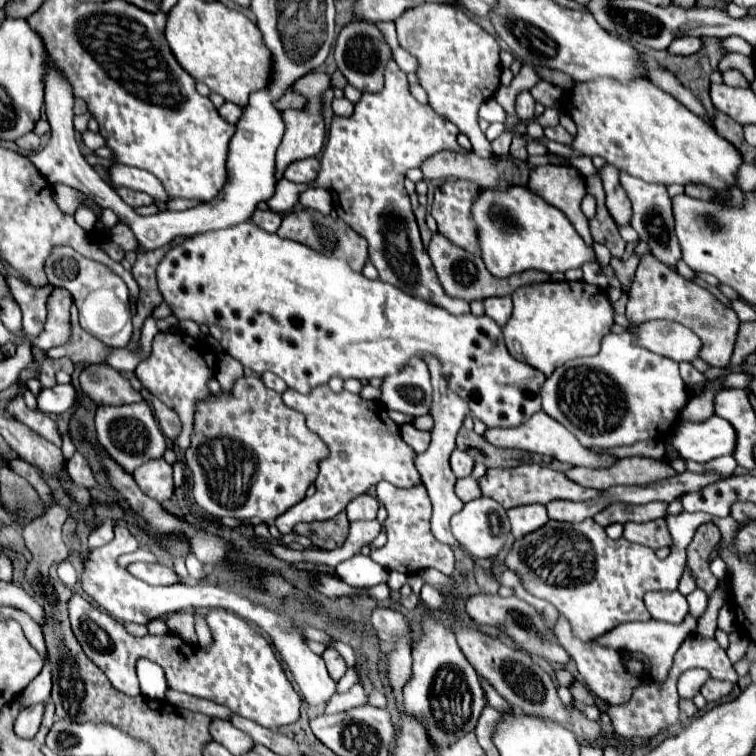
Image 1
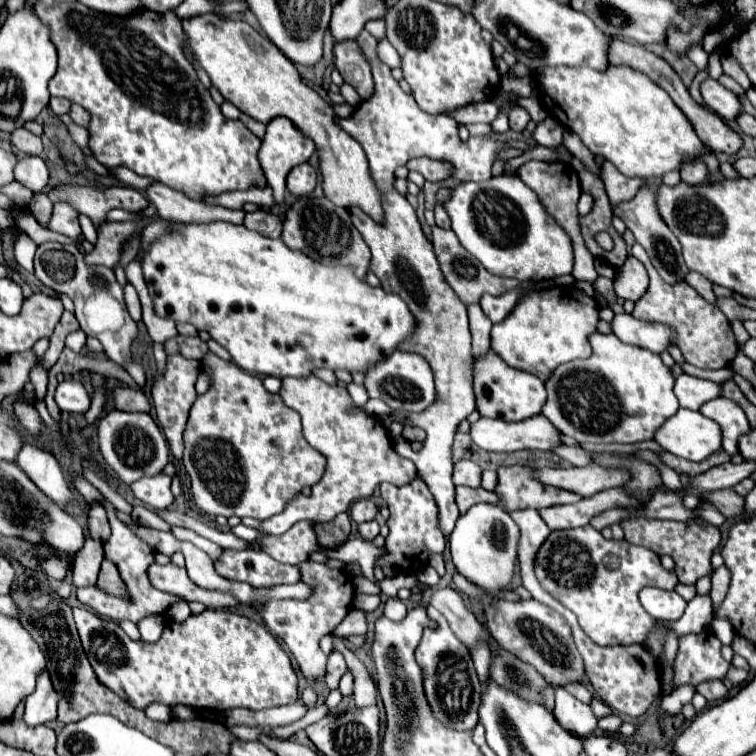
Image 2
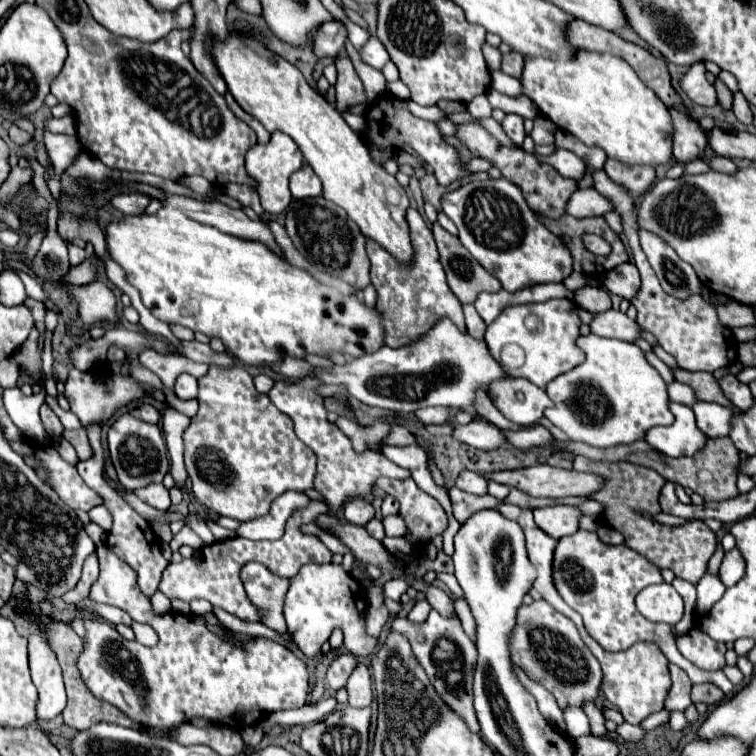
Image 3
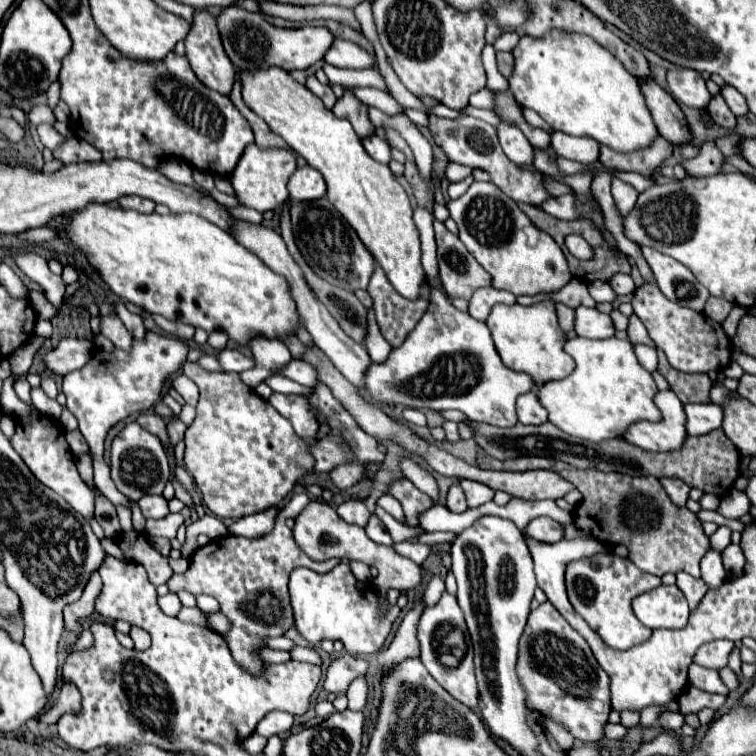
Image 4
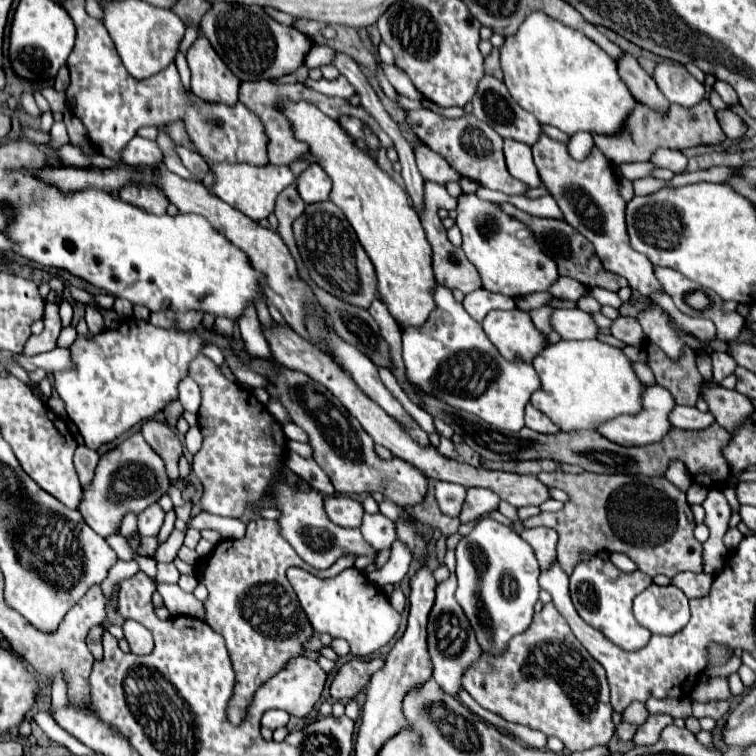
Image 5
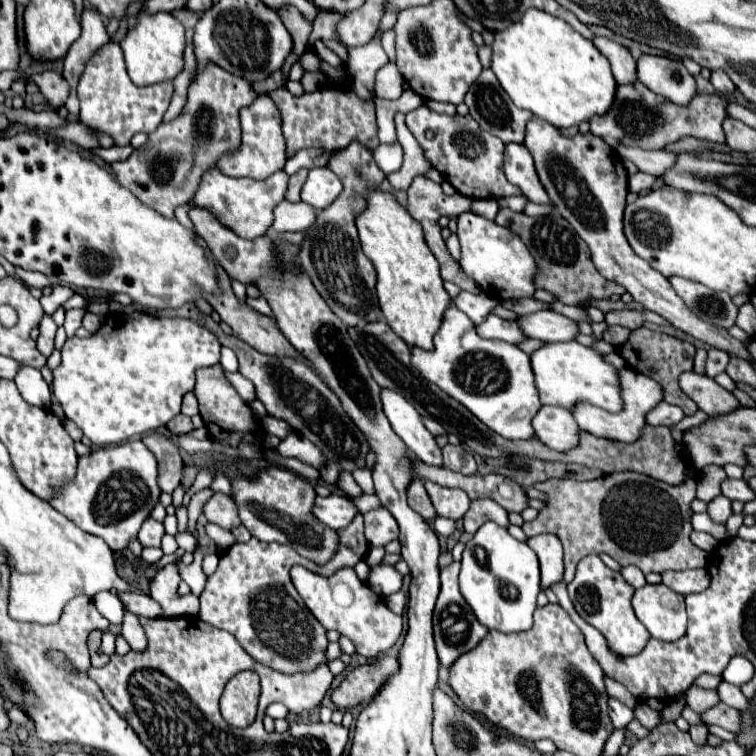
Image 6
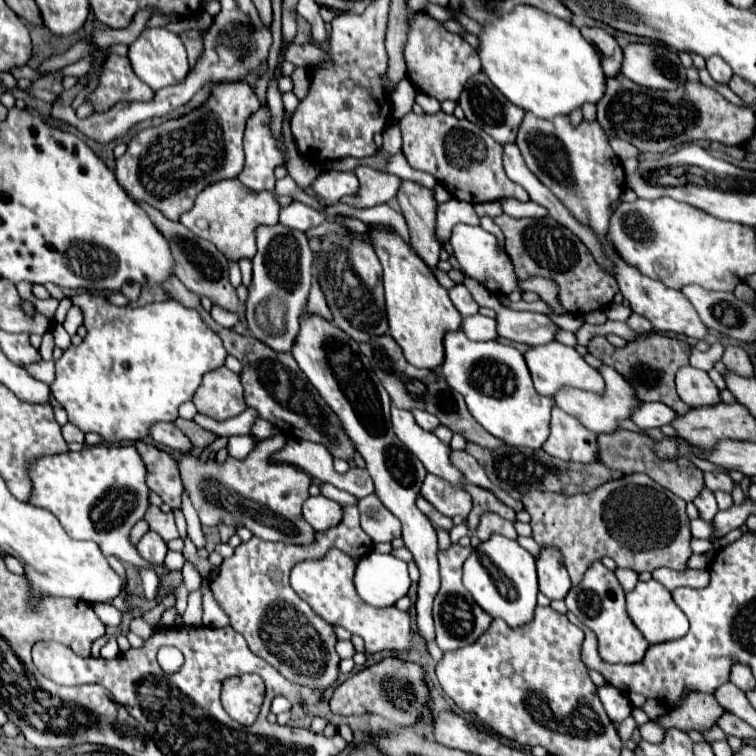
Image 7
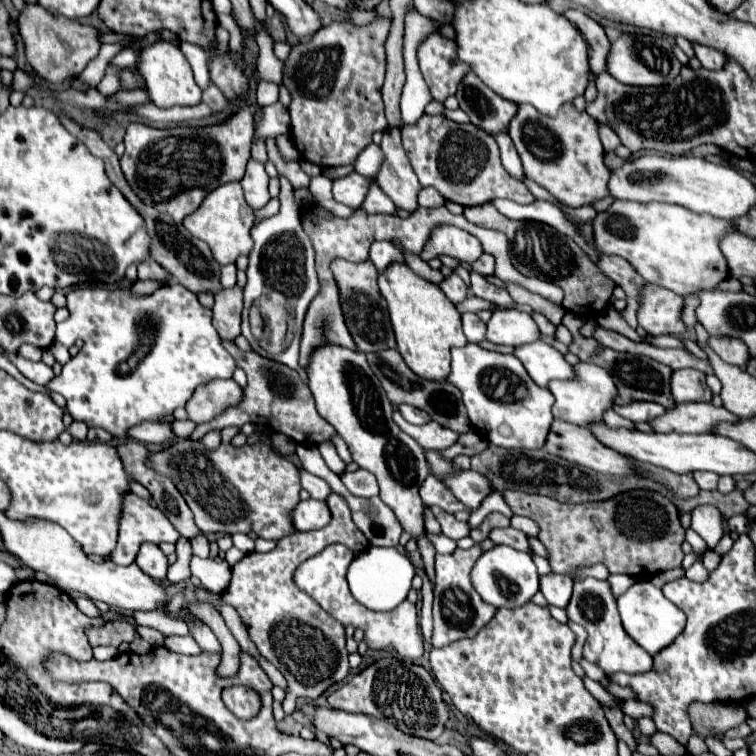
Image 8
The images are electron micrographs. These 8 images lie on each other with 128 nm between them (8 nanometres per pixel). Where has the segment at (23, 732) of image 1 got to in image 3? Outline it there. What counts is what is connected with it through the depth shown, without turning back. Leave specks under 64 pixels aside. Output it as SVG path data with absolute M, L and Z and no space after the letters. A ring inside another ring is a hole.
M40 636L28 638L28 654L30 654L30 672L32 682L38 688L38 702L36 702L36 718L38 720L52 720L56 718L66 706L66 690L62 682L60 666L56 664L56 656Z

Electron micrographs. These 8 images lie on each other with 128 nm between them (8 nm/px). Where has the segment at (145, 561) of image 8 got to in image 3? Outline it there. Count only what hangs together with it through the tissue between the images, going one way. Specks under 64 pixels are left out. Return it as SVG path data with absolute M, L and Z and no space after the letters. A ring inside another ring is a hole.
M148 484L144 488L138 488L134 494L140 500L144 500L146 504L150 504L158 510L168 510L170 508L170 494L168 494L164 484Z

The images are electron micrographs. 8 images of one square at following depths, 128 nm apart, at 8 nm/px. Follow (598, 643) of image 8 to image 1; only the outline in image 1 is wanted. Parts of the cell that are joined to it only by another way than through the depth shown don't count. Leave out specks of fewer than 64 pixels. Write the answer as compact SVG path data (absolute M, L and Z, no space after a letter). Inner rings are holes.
M680 512L678 516L670 516L668 528L672 546L670 556L664 560L656 558L654 550L648 546L632 544L626 538L608 538L606 530L592 518L578 524L548 520L542 528L516 540L502 564L520 578L522 586L532 596L554 604L556 610L570 622L572 634L588 642L622 622L650 618L644 594L654 589L677 590L686 564L686 548L696 528L708 520L720 528L719 549L732 546L740 524L732 516L714 518L704 512Z

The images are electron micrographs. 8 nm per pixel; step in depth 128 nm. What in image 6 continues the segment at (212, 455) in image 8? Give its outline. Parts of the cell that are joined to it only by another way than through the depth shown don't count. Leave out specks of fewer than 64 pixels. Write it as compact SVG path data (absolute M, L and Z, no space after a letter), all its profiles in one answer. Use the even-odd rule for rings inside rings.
M268 466L260 472L258 478L248 480L244 476L236 476L232 482L234 500L238 504L242 524L252 532L252 536L264 542L280 542L294 548L300 556L316 562L318 566L332 560L336 554L340 540L338 532L316 520L312 514L312 506L316 500L314 486L294 472L282 466ZM208 488L192 496L192 500L188 504L188 518L190 518L190 512L196 512L196 518L202 514L202 506L204 506L204 500L208 500L208 496L212 496L212 492Z

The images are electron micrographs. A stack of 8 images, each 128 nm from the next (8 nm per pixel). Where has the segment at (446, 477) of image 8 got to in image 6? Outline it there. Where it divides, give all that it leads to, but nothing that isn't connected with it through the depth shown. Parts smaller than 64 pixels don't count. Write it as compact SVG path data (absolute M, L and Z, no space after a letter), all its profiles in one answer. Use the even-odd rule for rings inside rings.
M380 388L380 400L394 432L404 440L408 450L426 464L442 466L442 452L434 442L434 436L424 428L416 408L412 408L404 396L390 388Z

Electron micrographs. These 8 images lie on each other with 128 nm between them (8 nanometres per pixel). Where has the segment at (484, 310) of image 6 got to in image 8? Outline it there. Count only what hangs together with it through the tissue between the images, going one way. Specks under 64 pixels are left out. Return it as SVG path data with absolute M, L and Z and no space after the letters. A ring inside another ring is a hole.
M452 274L452 276L448 276L442 284L440 284L440 288L444 290L444 294L454 302L454 304L460 304L460 302L464 302L466 298L468 298L468 294L470 294L470 290L468 290L468 286L464 284L464 280L458 276L458 274Z

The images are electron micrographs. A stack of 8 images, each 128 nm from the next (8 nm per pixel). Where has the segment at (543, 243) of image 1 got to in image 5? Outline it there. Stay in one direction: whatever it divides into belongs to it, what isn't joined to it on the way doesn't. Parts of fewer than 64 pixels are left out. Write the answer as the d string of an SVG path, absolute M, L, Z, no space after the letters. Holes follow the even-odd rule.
M460 194L456 212L456 226L462 232L462 250L478 268L486 290L516 298L548 290L560 278L556 260L540 248L532 230L520 220L508 216L500 204L482 200L476 194Z

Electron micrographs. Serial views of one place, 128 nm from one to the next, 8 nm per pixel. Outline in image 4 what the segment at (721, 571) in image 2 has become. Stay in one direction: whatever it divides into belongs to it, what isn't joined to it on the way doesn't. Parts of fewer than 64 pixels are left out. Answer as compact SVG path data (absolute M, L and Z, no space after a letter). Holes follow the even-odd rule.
M736 544L726 546L724 552L722 552L722 564L724 564L724 568L726 568L728 578L738 578L738 576L742 576L744 564L746 564L746 558L744 558L744 554L742 554L742 548L736 546Z

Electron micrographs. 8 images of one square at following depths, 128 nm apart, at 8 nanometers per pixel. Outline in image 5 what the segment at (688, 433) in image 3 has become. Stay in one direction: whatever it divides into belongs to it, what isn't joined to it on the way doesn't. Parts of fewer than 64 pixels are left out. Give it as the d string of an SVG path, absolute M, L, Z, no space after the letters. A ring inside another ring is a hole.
M654 384L646 386L644 408L636 416L618 416L600 426L600 434L622 446L648 446L660 442L670 430L670 412L676 406L672 394Z

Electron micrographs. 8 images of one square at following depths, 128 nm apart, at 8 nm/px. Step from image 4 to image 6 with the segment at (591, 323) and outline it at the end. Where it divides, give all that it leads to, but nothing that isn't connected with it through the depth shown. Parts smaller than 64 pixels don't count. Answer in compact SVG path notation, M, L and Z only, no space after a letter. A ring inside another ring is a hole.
M552 310L522 316L516 322L528 338L538 338L544 342L568 342L580 334L578 322Z

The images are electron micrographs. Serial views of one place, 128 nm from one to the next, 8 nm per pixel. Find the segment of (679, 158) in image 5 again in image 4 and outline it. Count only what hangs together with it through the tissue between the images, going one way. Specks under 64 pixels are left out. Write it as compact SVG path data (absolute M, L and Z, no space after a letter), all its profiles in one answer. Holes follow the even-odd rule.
M706 140L700 146L700 152L696 158L682 162L684 168L688 170L688 174L692 176L710 176L710 174L718 174L722 164L724 164L724 154L720 152L720 148L714 140Z

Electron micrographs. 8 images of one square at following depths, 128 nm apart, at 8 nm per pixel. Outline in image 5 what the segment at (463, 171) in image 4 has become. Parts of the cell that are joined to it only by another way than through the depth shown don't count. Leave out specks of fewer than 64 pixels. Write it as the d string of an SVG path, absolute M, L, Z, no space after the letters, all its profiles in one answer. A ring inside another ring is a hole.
M418 146L416 148L416 162L418 162L418 168L420 168L420 174L426 178L426 180L432 180L432 182L438 182L438 184L448 184L448 182L458 182L462 176L458 172L454 172L450 168L450 164L436 152L432 152L430 148L424 148L424 146Z

